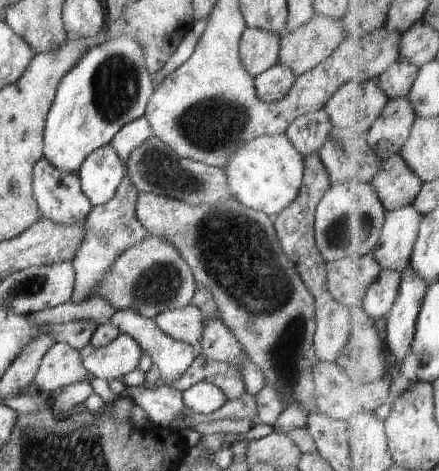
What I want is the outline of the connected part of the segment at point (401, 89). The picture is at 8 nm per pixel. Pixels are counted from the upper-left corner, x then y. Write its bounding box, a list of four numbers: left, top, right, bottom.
[378,60,419,100]

